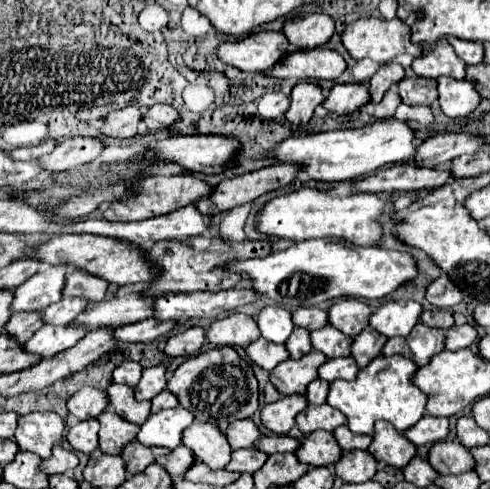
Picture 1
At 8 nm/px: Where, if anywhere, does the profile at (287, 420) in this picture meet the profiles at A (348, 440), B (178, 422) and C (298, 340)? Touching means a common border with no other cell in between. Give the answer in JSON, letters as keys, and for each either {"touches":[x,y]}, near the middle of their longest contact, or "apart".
{"A":"apart","B":"apart","C":"apart"}

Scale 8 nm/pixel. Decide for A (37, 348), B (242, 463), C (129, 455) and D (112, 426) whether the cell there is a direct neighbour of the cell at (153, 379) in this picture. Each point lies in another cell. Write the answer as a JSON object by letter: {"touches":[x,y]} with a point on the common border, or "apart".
{"A":"apart","B":"apart","C":"apart","D":"apart"}

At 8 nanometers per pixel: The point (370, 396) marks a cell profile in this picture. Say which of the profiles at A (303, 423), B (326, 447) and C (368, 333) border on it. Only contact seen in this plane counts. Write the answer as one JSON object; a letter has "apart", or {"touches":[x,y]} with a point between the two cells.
{"A":{"touches":[339,411]},"B":"apart","C":{"touches":[370,361]}}

